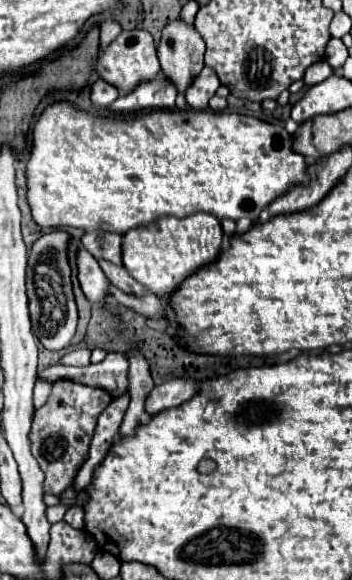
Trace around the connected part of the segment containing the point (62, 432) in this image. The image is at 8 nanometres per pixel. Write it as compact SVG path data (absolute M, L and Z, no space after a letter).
M56 381L52 385L48 401L34 413L32 429L28 435L32 455L44 471L44 493L60 495L68 487L68 483L74 481L78 467L88 457L96 419L110 401L110 395L98 387L88 387L74 381Z

